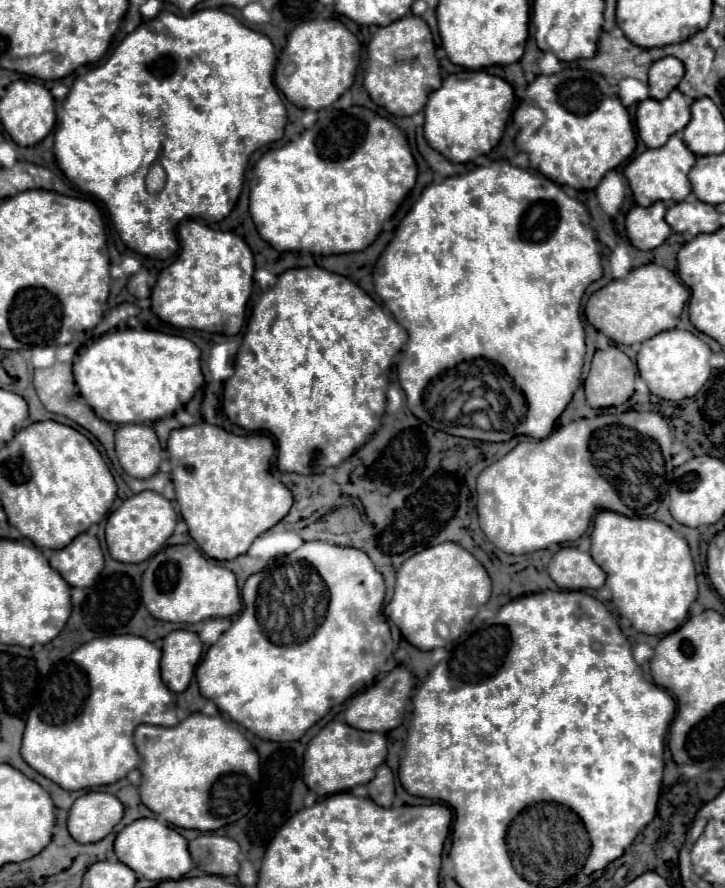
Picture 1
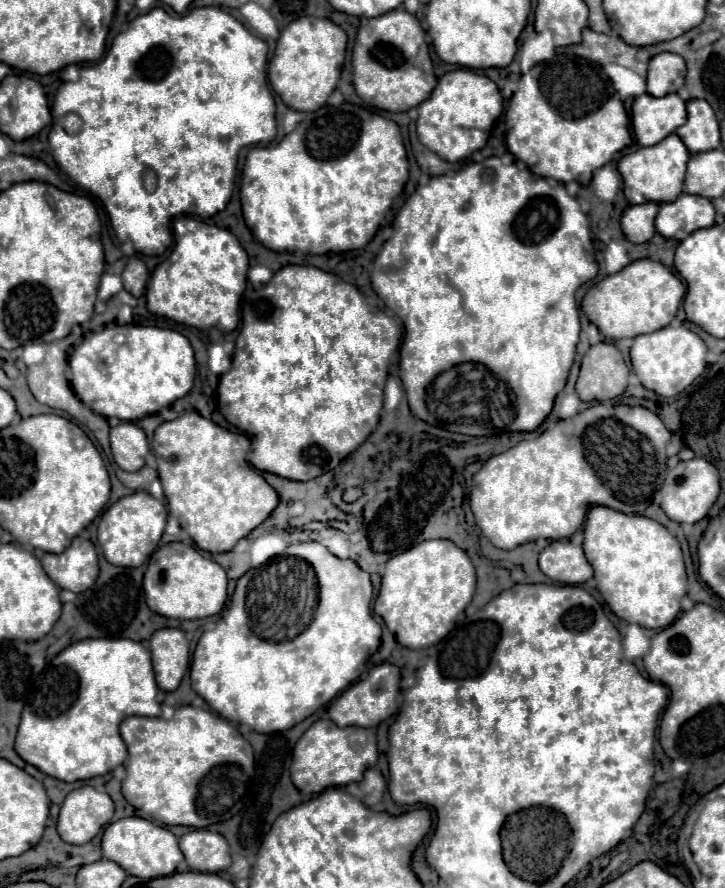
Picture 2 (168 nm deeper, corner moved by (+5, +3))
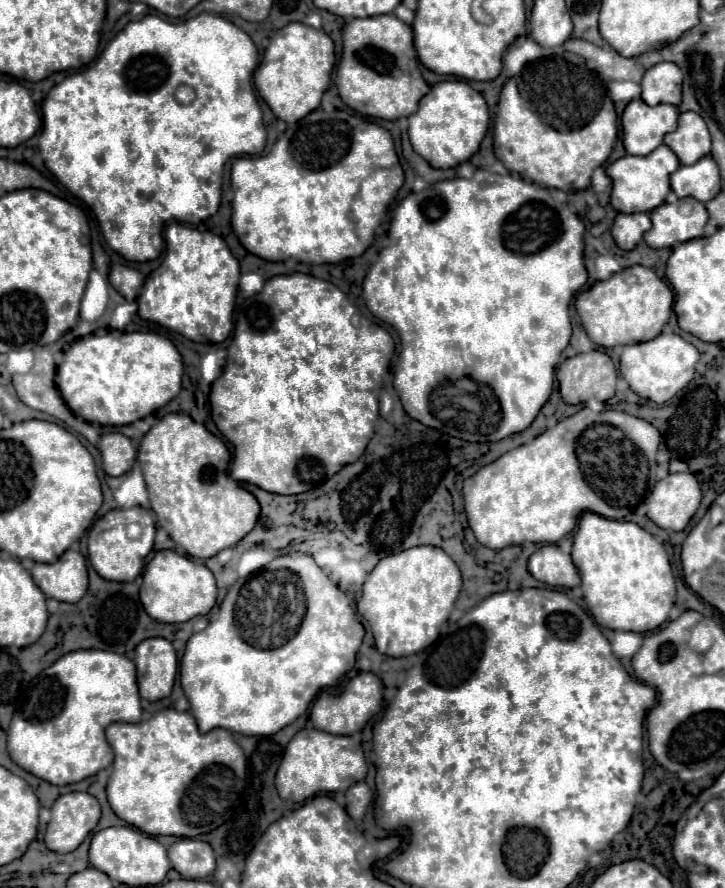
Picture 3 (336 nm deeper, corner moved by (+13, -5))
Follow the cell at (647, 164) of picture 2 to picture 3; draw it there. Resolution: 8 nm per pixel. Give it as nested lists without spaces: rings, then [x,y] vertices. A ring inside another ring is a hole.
[[[660,145],[644,157],[624,155],[622,159],[608,165],[606,173],[612,177],[612,207],[620,213],[650,213],[656,207],[666,203],[670,193],[670,175],[680,167],[678,157],[666,147]]]

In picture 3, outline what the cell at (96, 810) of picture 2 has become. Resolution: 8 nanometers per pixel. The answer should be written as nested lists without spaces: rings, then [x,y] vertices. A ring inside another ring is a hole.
[[[66,793],[52,805],[52,819],[46,829],[46,845],[56,853],[70,853],[94,831],[100,819],[100,805],[90,793]]]

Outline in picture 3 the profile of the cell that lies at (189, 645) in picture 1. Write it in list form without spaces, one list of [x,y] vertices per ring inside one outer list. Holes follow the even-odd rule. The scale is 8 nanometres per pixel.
[[[164,637],[144,639],[136,647],[134,661],[142,699],[158,701],[168,697],[178,671],[178,657],[172,643]]]

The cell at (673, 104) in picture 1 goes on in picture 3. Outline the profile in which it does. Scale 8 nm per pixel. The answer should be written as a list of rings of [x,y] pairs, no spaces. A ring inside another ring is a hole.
[[[630,101],[622,113],[624,147],[628,155],[648,155],[662,141],[664,135],[678,127],[678,107],[674,105],[646,105],[644,101]]]

